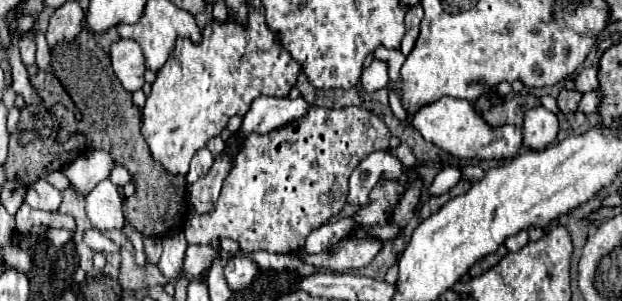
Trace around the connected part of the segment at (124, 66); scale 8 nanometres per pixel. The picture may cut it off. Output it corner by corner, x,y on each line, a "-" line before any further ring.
119,39
111,45
111,63
117,79
127,91
137,91
143,87
143,53
141,47
133,39

